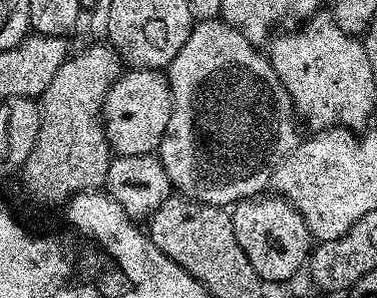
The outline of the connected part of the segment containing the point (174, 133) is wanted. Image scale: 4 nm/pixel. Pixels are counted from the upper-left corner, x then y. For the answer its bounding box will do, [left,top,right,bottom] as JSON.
[159,19,299,207]

